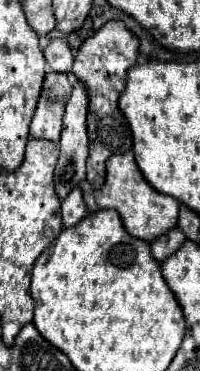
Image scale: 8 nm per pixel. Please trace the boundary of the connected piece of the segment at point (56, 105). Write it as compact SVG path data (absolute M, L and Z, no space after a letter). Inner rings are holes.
M47 73L43 81L43 91L39 97L39 105L33 115L33 137L49 139L59 143L59 135L63 129L65 101L69 101L69 93L73 91L71 77L67 73Z

